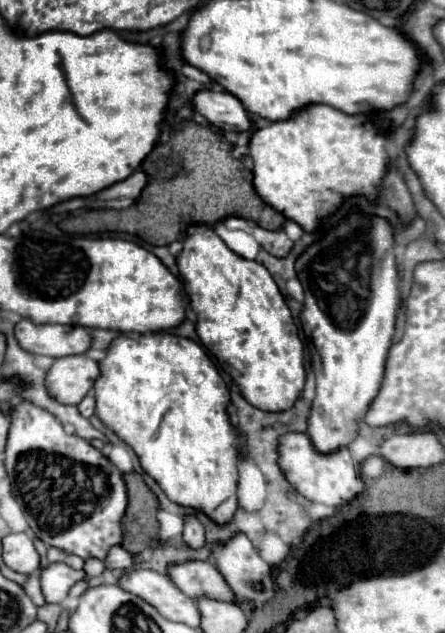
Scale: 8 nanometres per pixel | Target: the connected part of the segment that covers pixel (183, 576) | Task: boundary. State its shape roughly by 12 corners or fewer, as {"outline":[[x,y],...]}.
{"outline":[[209,561],[167,565],[189,597],[235,601]]}

